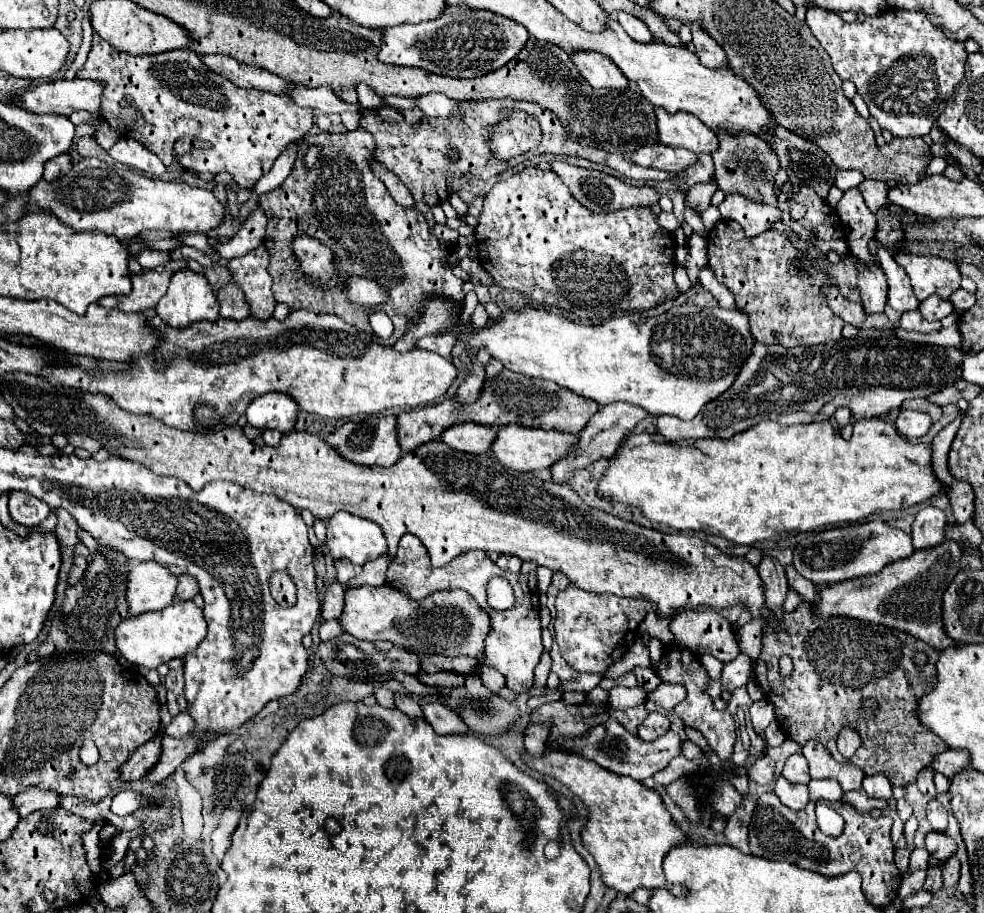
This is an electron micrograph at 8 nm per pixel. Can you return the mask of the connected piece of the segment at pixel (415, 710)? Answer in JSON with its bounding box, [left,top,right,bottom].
[395,694,423,718]

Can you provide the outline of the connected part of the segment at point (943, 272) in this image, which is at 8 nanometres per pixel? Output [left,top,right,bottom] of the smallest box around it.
[895,252,961,302]

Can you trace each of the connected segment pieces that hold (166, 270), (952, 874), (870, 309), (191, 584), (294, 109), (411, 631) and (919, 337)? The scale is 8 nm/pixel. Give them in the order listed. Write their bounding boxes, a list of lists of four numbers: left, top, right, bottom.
[[99,260,173,312],[943,856,959,888],[859,266,887,314],[177,574,199,600],[77,34,314,188],[339,586,489,658],[895,324,961,350]]

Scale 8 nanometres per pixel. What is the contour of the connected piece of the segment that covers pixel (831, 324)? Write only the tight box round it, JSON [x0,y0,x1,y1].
[707,220,843,348]

